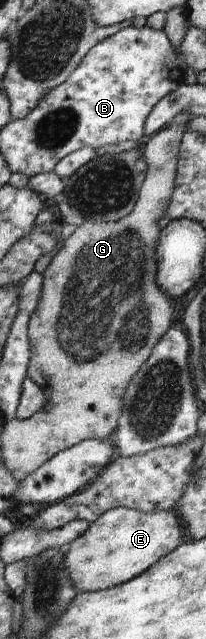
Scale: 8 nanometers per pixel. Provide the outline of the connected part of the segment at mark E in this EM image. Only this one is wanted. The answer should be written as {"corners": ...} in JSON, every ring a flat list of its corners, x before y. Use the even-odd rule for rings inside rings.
{"corners":[[124,507,109,509,89,524,85,533,81,533,77,539,71,541,69,550,66,549,67,551,63,553,63,567,71,579,71,585,78,592,96,592,121,585,141,575,151,565,157,563,159,559,183,543,185,529,181,528,181,523,176,515,177,512,174,510,141,513,141,511,125,509]]}

